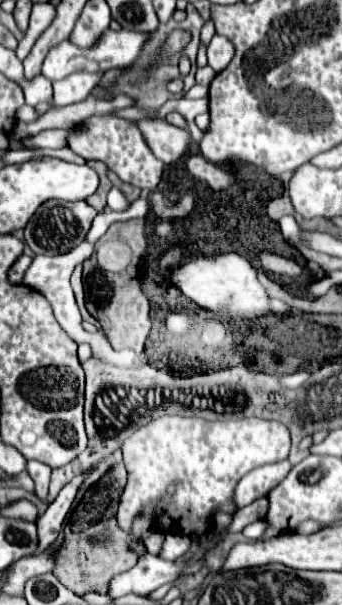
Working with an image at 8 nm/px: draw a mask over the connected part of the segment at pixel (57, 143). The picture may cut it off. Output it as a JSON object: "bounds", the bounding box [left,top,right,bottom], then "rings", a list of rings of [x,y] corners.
{"bounds":[22,129,74,149],"rings":[[[47,129],[22,142],[25,147],[61,149],[67,146],[68,135],[71,133],[74,132],[67,129]]]}

